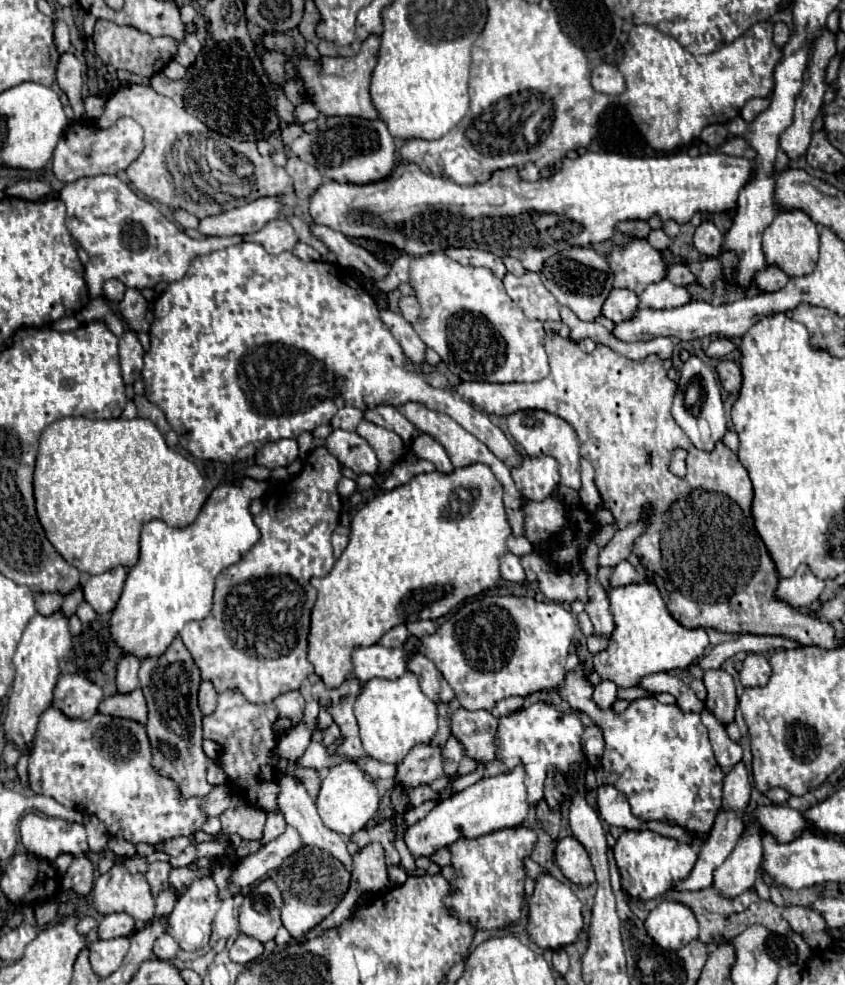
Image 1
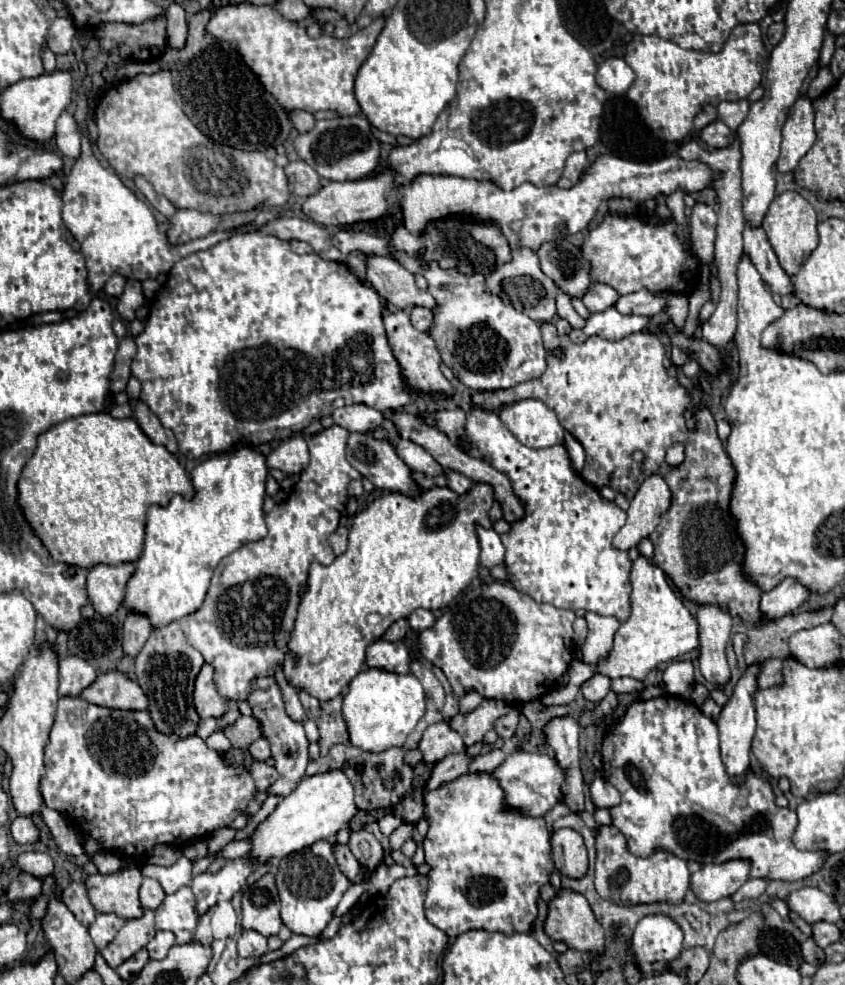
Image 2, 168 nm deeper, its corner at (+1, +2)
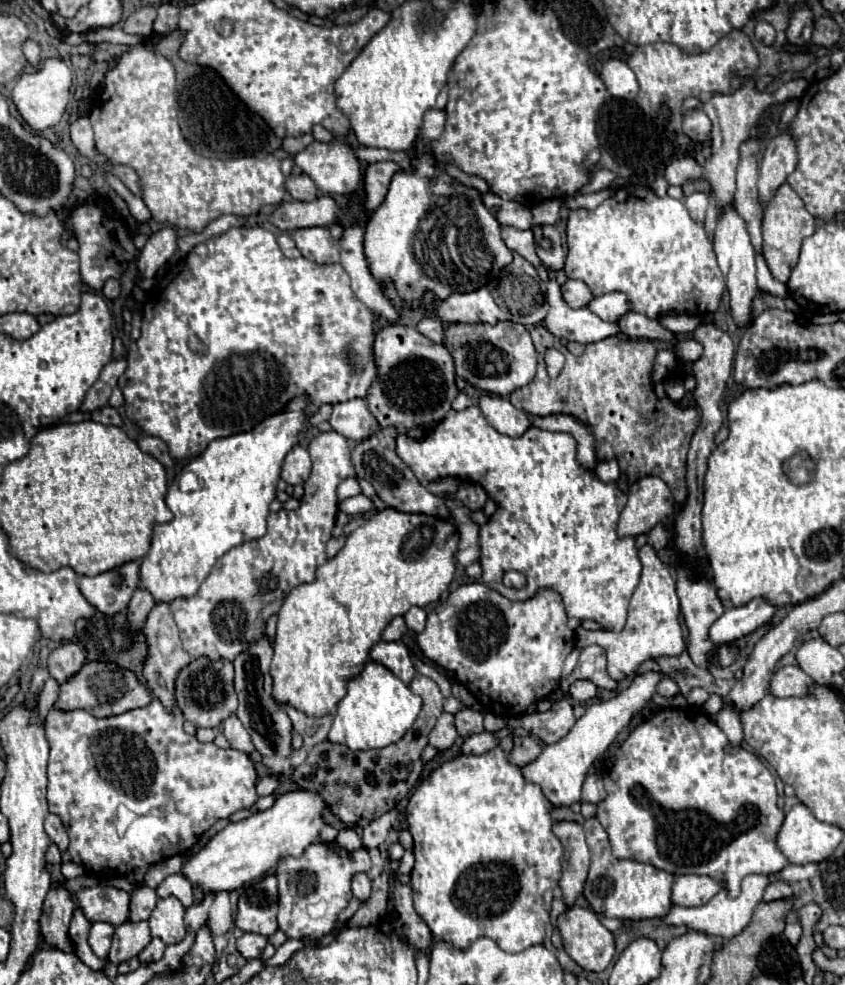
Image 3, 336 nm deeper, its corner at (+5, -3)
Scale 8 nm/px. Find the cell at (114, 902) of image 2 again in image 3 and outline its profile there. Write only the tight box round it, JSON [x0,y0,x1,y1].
[76,885,130,927]

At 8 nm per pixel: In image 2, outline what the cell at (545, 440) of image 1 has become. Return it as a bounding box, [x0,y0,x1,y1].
[500,400,564,448]

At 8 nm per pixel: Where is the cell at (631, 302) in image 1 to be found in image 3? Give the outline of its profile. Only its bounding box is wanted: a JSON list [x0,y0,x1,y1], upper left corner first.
[562,279,594,309]

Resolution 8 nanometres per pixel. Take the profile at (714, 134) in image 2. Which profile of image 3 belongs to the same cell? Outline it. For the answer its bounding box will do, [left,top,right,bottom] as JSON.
[684,109,710,143]

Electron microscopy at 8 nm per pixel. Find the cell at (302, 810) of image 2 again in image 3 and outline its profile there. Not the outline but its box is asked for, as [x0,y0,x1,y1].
[182,791,326,893]

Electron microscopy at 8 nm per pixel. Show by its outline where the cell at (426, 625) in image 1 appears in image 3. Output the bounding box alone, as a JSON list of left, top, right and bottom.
[404,607,426,631]

